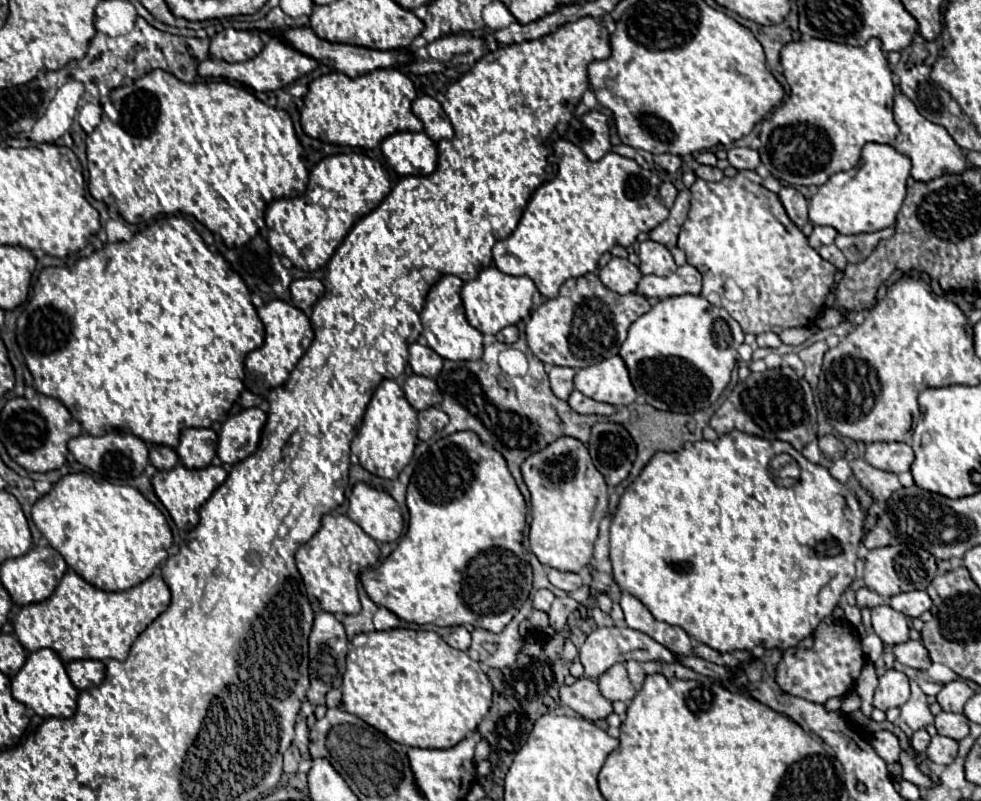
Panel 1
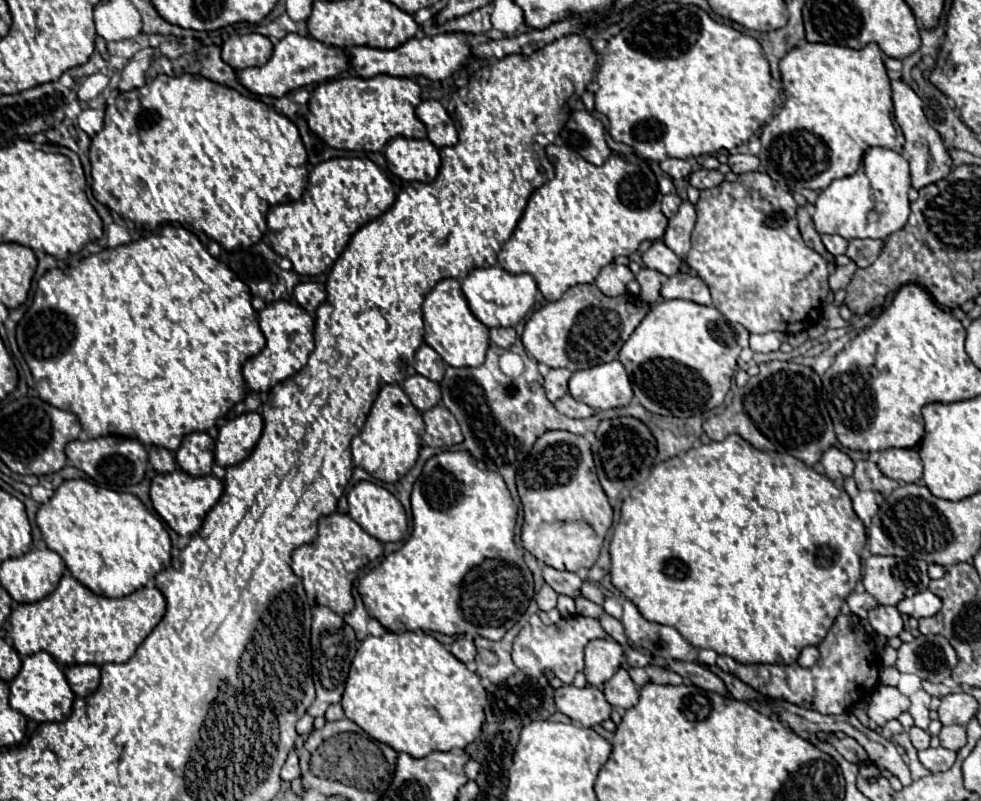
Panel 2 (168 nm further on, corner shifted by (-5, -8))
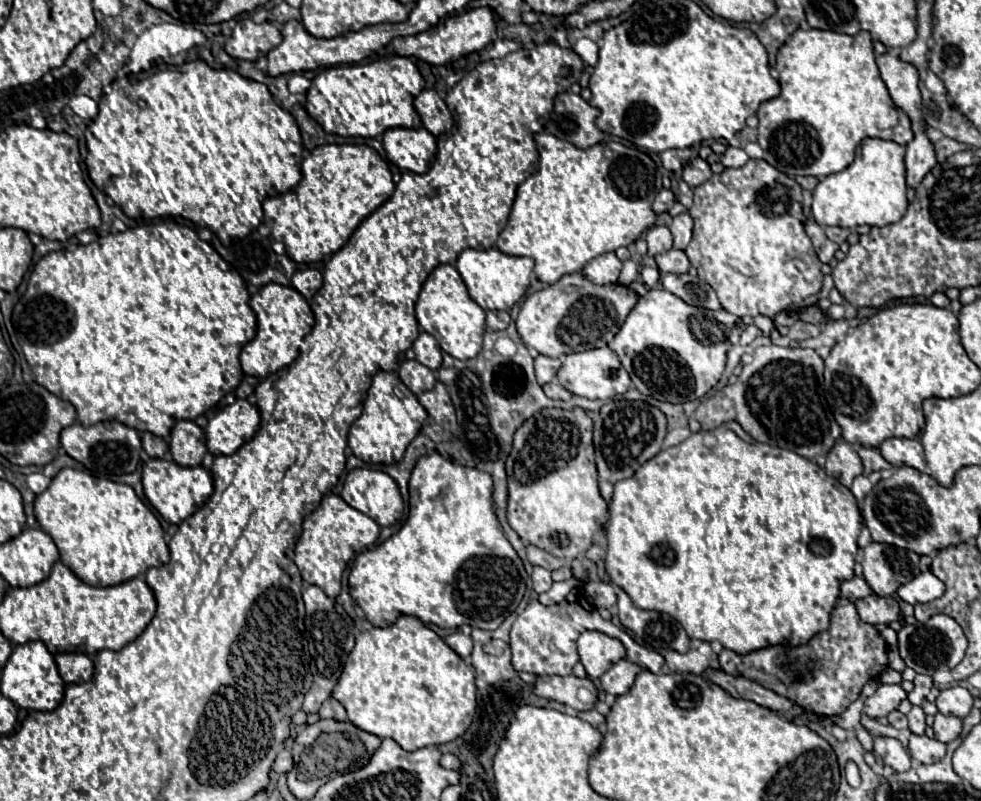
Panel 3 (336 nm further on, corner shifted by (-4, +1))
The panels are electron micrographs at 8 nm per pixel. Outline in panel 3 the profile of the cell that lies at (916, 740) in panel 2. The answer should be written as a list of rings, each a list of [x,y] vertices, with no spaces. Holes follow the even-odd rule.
[[[913,706],[909,710],[907,718],[909,718],[909,730],[913,734],[919,734],[921,736],[925,732],[925,712],[921,710],[921,706]]]

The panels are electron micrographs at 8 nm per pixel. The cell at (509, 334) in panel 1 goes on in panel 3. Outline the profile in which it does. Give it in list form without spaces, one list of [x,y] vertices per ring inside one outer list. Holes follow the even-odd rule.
[[[489,310],[487,312],[487,328],[489,330],[505,330],[509,324],[509,312],[505,310]]]

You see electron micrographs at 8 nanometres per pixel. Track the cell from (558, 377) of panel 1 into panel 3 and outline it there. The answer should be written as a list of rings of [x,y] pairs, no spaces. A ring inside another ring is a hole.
[[[537,356],[535,358],[535,376],[539,384],[547,384],[551,380],[555,380],[557,370],[561,368],[561,360],[559,358],[549,358],[549,356]]]

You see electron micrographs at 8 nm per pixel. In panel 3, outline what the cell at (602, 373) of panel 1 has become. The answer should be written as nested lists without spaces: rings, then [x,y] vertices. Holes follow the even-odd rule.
[[[607,346],[565,354],[561,358],[561,362],[563,364],[557,372],[557,378],[559,378],[561,386],[565,390],[569,390],[571,394],[577,394],[577,396],[583,396],[583,398],[589,398],[589,400],[595,400],[595,398],[605,400],[605,398],[619,396],[619,394],[623,394],[631,388],[631,378],[627,374],[627,370],[621,366],[615,352],[611,352]]]

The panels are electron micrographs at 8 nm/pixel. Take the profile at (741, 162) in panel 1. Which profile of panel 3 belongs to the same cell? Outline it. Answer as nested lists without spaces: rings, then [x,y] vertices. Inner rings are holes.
[[[727,148],[725,150],[725,154],[721,154],[719,156],[719,162],[723,164],[723,166],[731,166],[731,168],[739,168],[739,166],[745,166],[745,162],[749,160],[749,156],[741,150],[741,148]]]

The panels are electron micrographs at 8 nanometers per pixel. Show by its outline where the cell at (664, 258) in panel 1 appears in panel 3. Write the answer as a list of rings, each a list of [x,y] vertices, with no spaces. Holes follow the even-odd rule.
[[[651,226],[647,232],[645,232],[645,240],[649,244],[649,256],[657,256],[657,254],[663,254],[667,250],[673,248],[673,236],[669,232],[667,226]]]

